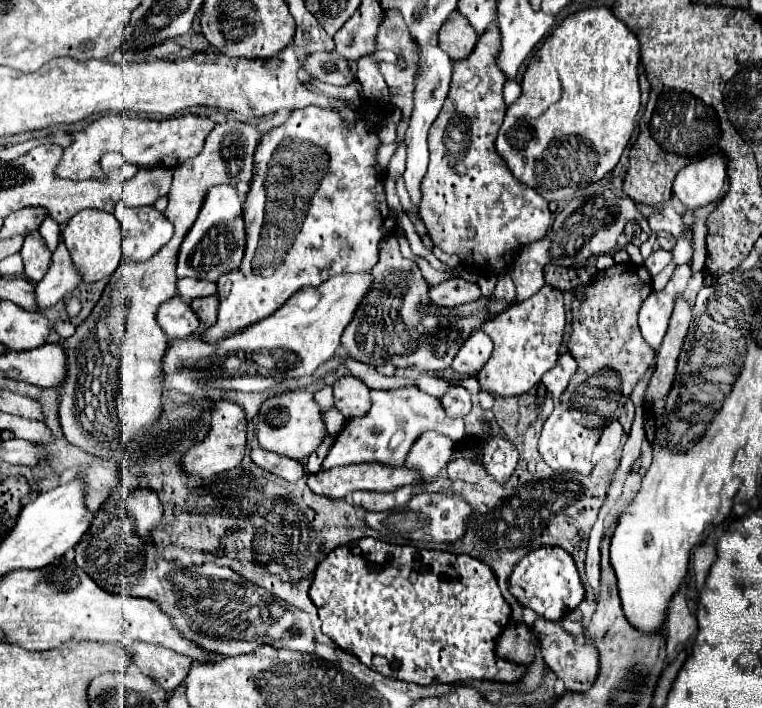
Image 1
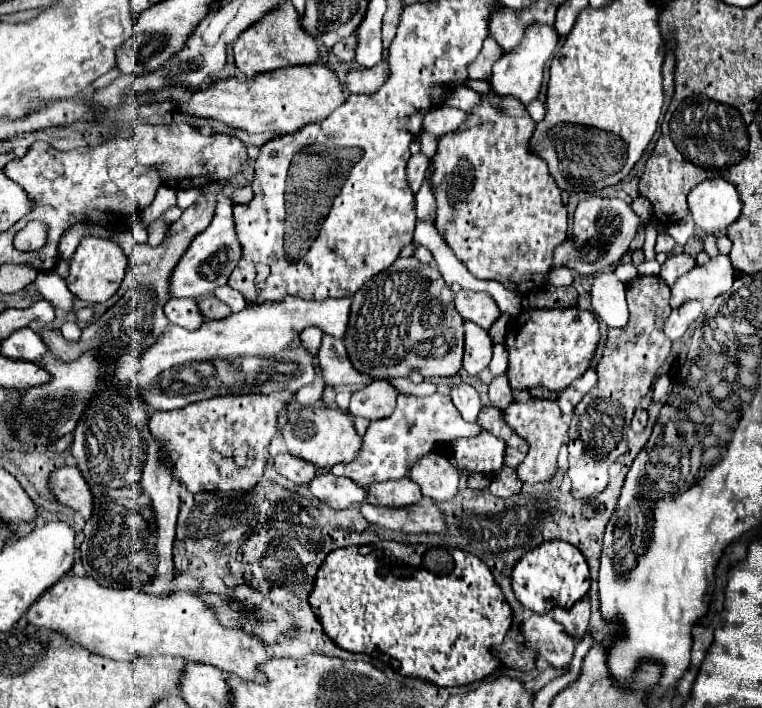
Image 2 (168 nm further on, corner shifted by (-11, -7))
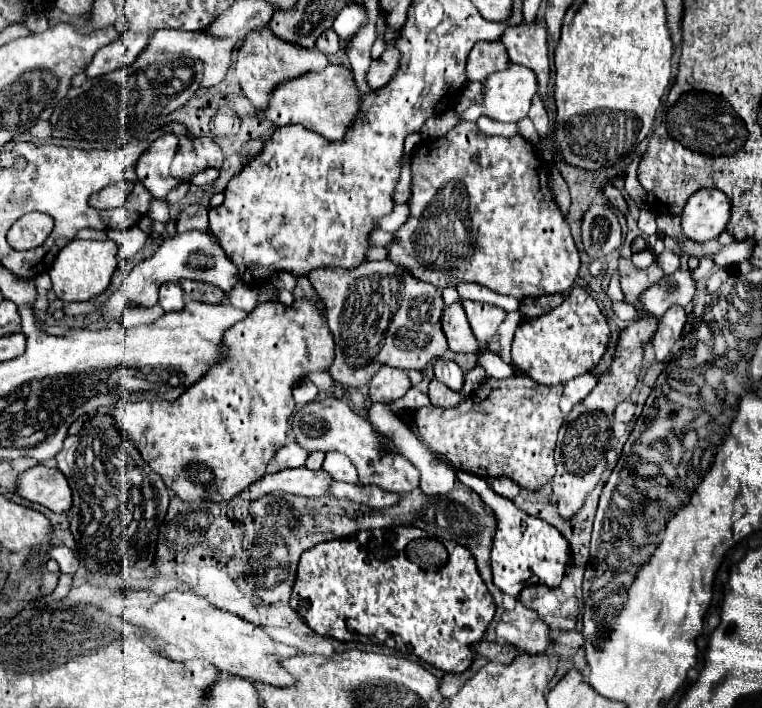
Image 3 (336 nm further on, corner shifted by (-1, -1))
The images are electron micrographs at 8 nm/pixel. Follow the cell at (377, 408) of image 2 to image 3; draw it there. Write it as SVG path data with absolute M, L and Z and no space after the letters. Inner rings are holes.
M381 368L373 380L369 382L369 400L389 404L395 402L405 394L405 390L411 388L409 376L403 370L397 368Z

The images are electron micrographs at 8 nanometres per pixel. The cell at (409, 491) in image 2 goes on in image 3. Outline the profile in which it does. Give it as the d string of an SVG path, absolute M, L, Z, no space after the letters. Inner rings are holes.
M327 398L321 402L311 402L311 404L299 406L293 412L289 424L291 424L291 432L297 440L297 444L301 448L305 448L307 452L335 450L335 452L345 454L357 468L357 472L361 476L361 484L365 484L365 486L373 484L373 486L379 486L383 490L397 492L397 494L409 494L419 486L419 470L397 454L385 456L379 450L377 430L371 428L367 418L355 414L349 408L349 404L339 398Z

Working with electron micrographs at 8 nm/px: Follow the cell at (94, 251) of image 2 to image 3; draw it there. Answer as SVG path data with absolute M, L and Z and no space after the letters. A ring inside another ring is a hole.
M71 240L55 258L49 276L53 282L53 290L59 300L65 302L83 302L99 296L107 290L111 276L117 268L117 244L113 240L95 242L95 240Z

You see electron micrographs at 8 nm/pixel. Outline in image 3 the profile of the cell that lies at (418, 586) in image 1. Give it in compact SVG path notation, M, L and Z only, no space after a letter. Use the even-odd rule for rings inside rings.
M409 526L359 532L353 538L321 542L307 550L299 560L291 608L321 636L363 644L377 640L403 654L415 654L449 674L461 674L473 664L471 646L483 638L495 616L493 596L477 572L473 554L457 542L441 542Z

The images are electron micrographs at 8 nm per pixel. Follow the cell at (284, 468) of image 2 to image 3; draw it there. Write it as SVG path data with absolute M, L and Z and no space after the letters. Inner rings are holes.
M289 440L285 446L281 446L275 452L275 460L279 462L281 468L301 468L305 466L307 452L301 450L301 446L297 446L295 440Z

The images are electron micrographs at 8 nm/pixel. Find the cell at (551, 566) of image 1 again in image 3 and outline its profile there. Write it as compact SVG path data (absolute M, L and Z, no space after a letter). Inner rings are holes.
M457 472L457 480L471 490L475 490L481 500L493 508L497 516L497 534L493 540L493 550L491 550L491 562L493 562L493 582L503 594L509 594L513 598L519 598L521 590L529 584L531 578L537 578L537 584L557 588L561 580L565 578L565 568L571 562L571 548L569 542L563 538L563 534L553 528L551 524L531 518L525 512L517 510L515 504L499 494L495 494L483 478L477 478L469 472Z

